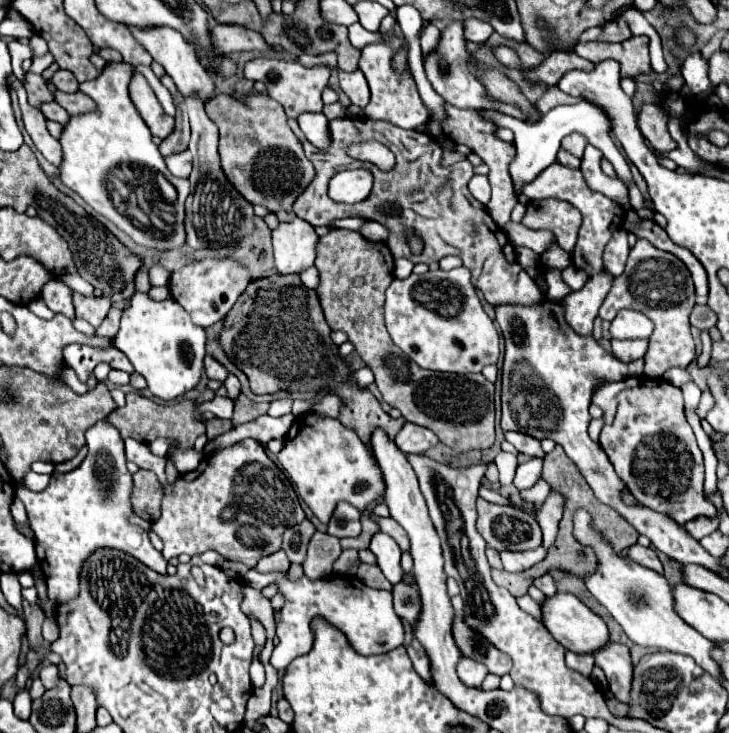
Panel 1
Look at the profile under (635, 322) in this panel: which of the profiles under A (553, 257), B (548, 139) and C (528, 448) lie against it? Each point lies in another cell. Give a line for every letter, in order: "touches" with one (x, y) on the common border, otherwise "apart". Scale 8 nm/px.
A: apart
B: apart
C: apart

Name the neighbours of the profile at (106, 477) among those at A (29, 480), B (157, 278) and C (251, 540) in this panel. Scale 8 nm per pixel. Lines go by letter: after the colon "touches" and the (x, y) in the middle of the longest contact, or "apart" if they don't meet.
A: touches (34, 490)
B: apart
C: touches (124, 451)

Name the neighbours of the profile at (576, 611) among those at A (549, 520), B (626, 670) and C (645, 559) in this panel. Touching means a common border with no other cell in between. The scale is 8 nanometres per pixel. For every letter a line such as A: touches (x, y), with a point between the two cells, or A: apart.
A: apart
B: touches (601, 647)
C: apart

